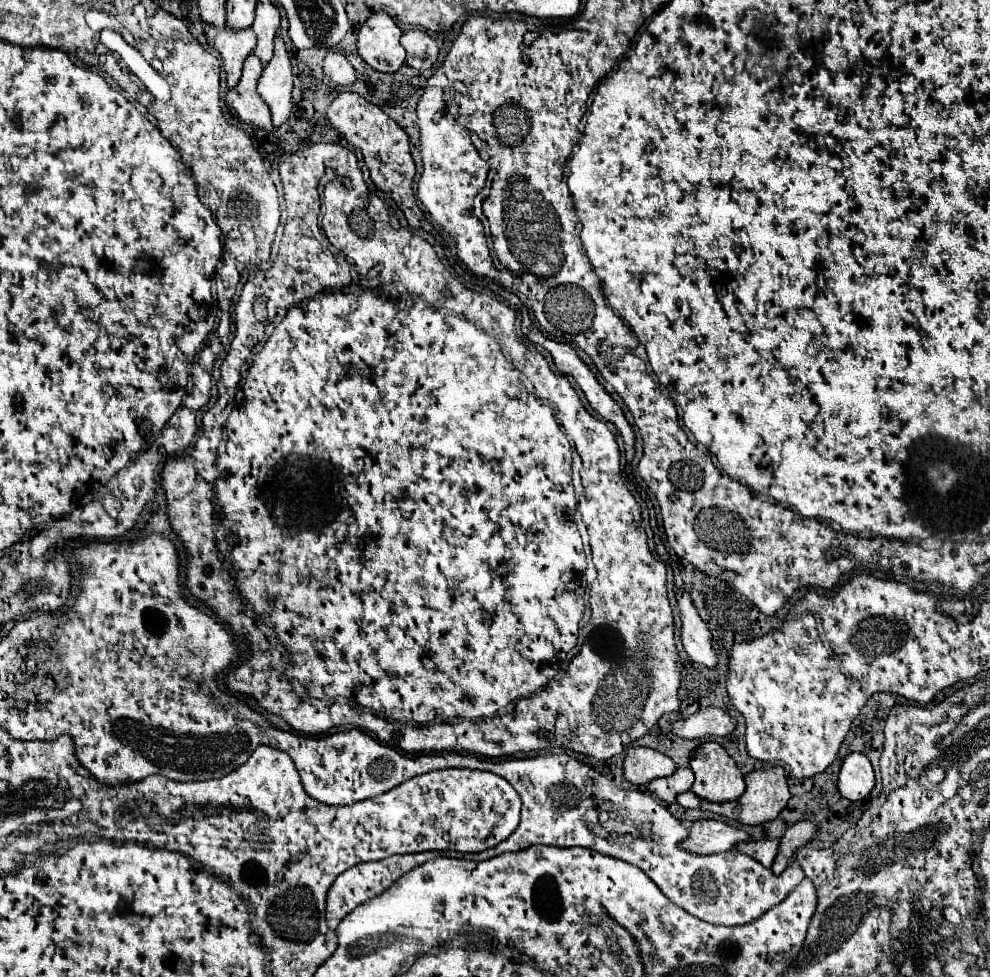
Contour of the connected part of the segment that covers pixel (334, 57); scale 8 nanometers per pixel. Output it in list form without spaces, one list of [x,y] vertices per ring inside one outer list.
[[[329,52],[323,60],[323,72],[327,74],[327,78],[335,84],[341,86],[349,86],[355,82],[355,70],[353,66],[347,62],[345,54],[341,52]]]

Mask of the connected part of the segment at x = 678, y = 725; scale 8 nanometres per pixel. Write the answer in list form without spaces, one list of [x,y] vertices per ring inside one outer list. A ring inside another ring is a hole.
[[[717,706],[701,708],[697,714],[673,722],[673,732],[681,738],[693,740],[703,736],[727,736],[735,730],[735,720]]]

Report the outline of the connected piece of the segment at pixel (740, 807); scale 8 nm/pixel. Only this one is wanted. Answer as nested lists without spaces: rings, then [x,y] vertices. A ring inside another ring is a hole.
[[[773,766],[773,768],[767,768],[767,770],[753,770],[751,774],[745,776],[745,784],[747,784],[747,790],[743,792],[741,798],[733,800],[733,802],[725,802],[725,804],[717,804],[717,802],[709,802],[709,800],[701,800],[699,796],[695,796],[691,790],[689,792],[683,792],[677,796],[677,804],[681,804],[683,808],[701,808],[701,810],[709,810],[709,812],[715,812],[719,816],[725,816],[725,818],[731,818],[731,820],[737,820],[741,824],[763,824],[763,822],[771,822],[779,816],[779,812],[787,806],[791,794],[789,794],[789,788],[787,788],[787,778],[785,778],[785,770],[783,766]]]

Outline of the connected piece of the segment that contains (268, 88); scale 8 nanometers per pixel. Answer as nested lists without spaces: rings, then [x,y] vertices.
[[[277,34],[275,54],[271,62],[263,68],[263,74],[257,82],[257,92],[269,104],[275,126],[281,126],[291,114],[291,90],[293,90],[291,60],[285,50],[281,34]]]

